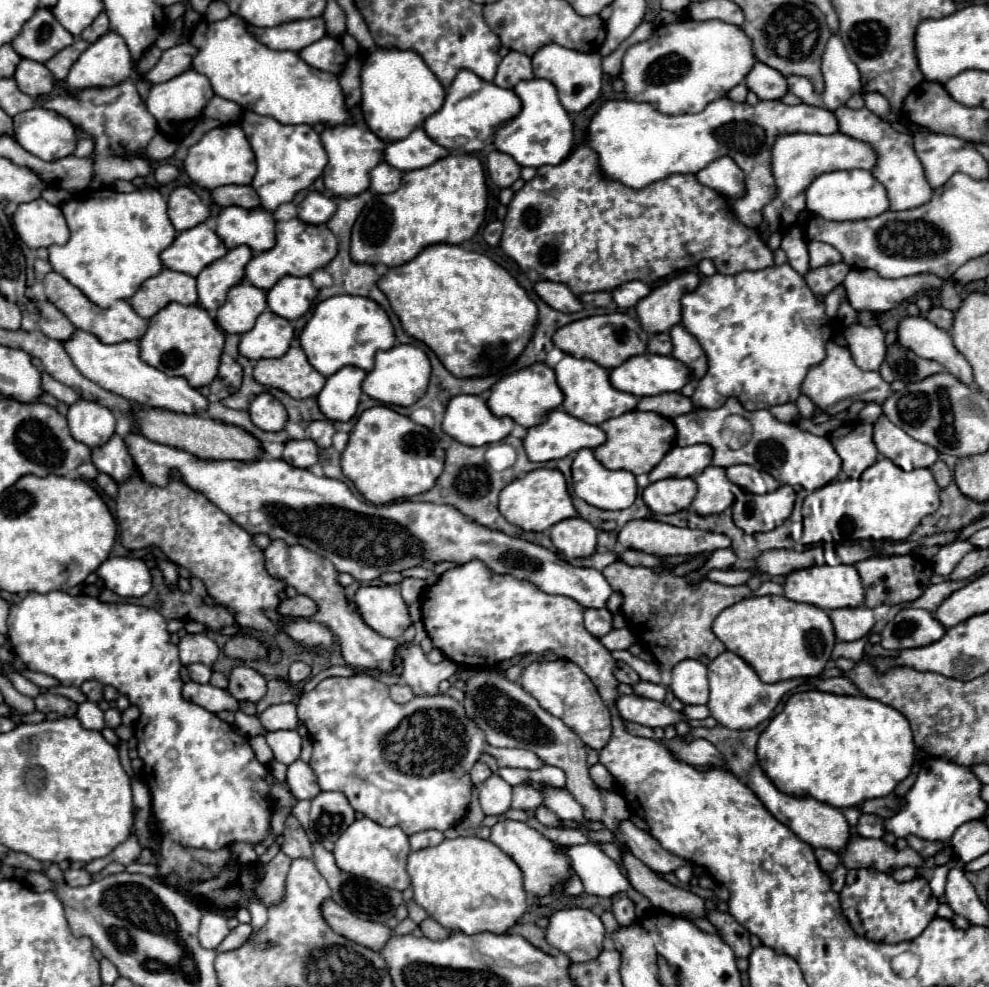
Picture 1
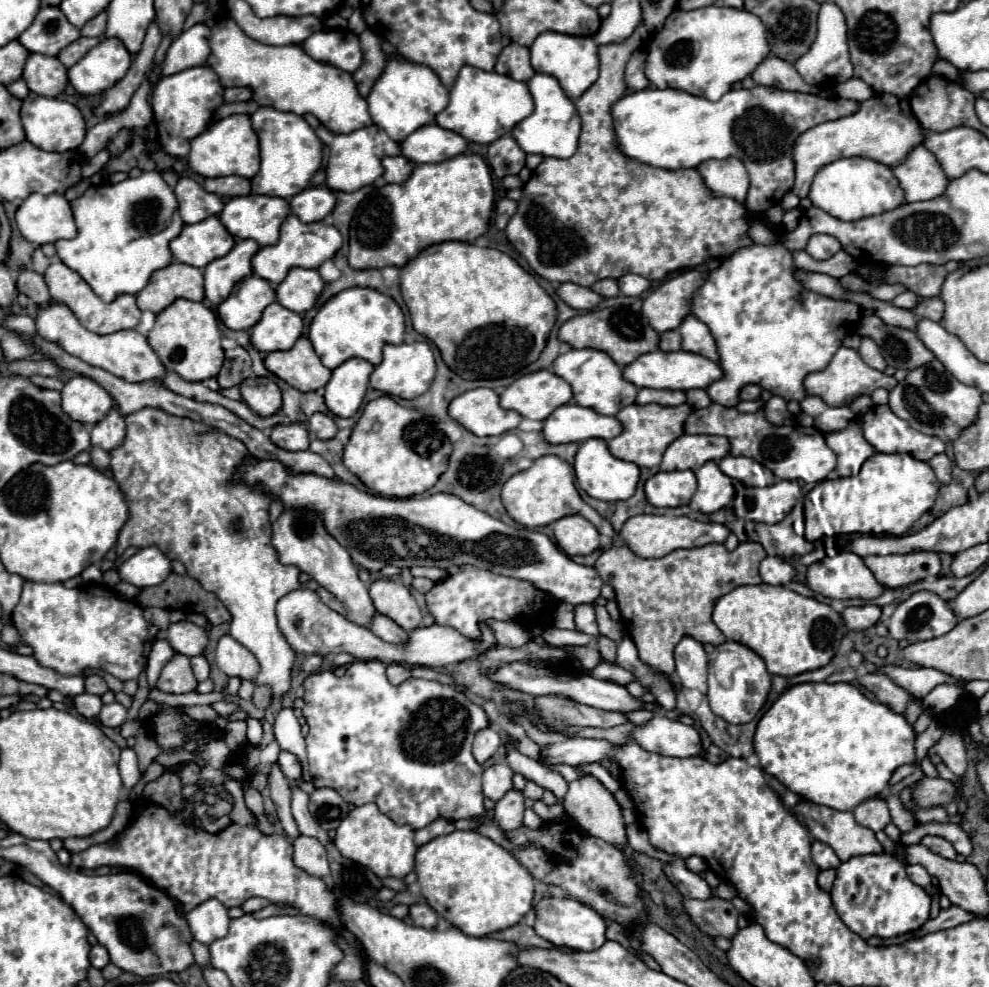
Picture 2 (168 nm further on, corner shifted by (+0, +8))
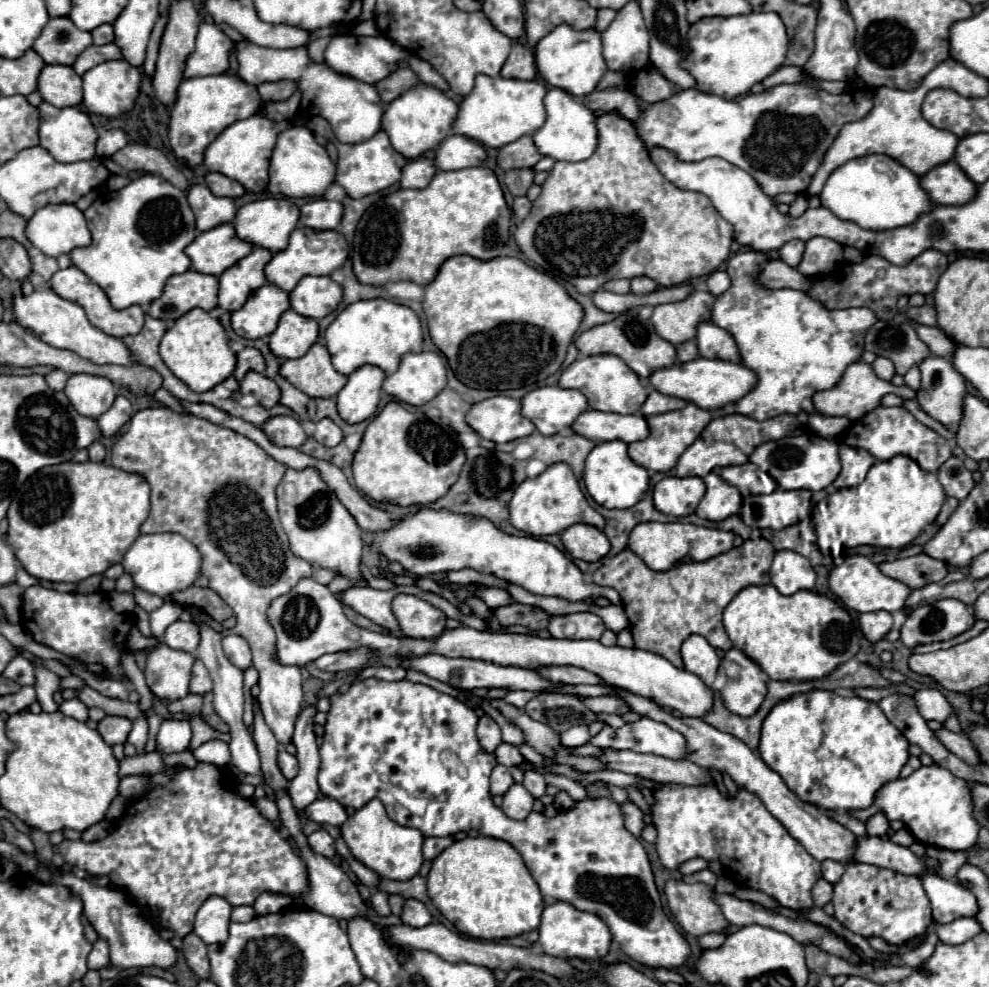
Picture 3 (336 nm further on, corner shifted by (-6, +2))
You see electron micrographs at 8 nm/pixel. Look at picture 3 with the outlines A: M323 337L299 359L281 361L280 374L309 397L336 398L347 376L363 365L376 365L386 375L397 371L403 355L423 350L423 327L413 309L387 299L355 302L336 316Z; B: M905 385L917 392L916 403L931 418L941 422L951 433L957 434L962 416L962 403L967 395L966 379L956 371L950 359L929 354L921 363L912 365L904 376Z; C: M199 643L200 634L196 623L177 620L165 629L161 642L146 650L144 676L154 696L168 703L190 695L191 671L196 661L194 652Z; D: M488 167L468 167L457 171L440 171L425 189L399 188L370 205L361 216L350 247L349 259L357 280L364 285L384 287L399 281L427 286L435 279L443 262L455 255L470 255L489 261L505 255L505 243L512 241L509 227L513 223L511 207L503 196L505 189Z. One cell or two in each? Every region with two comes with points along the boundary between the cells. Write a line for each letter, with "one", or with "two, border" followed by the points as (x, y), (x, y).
A: two, border (322, 340), (330, 355), (332, 366), (346, 376)
B: two, border (918, 364), (917, 367), (920, 375), (918, 393)
C: two, border (161, 641), (168, 646), (193, 654)
D: one

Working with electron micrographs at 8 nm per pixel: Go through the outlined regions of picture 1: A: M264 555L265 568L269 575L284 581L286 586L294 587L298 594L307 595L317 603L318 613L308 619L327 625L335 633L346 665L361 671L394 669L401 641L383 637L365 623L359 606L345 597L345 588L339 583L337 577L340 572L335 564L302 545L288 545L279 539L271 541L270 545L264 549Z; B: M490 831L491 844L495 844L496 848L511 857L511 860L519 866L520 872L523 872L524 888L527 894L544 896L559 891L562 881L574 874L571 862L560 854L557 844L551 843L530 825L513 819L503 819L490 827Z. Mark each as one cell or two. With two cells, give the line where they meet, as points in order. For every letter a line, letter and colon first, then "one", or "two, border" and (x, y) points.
A: one
B: one

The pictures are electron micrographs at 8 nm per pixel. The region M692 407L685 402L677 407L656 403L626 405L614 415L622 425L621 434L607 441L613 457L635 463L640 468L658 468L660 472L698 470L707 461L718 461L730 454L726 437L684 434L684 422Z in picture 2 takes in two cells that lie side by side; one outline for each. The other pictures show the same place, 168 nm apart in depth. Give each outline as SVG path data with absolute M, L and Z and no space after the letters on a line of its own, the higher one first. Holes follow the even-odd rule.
M685 402L677 407L665 407L656 403L626 405L614 415L622 425L621 434L607 441L613 457L635 463L640 468L658 468L663 454L671 442L684 435L684 422L692 407Z
M688 435L679 436L667 447L661 463L658 465L660 472L678 470L698 470L707 461L718 461L730 454L730 444L726 437L715 435Z

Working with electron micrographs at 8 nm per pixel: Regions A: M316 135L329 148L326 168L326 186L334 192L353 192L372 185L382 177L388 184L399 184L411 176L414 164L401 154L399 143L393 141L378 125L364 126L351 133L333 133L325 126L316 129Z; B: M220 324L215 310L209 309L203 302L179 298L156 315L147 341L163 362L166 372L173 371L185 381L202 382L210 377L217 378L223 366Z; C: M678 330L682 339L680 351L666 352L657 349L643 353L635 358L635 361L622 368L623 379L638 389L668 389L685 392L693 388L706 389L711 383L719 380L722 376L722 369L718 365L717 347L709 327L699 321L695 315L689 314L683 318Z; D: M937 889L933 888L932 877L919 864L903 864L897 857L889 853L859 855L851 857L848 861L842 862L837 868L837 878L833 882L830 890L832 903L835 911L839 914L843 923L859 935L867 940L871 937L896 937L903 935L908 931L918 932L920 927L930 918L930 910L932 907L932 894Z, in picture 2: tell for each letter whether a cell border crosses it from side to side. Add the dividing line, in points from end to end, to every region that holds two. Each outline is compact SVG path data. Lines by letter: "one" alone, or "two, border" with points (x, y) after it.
A: two, border (399, 154), (385, 156), (380, 161), (383, 170), (382, 176)
B: one
C: two, border (681, 350), (696, 352), (717, 362)
D: two, border (906, 864), (904, 867), (906, 874), (931, 894)

